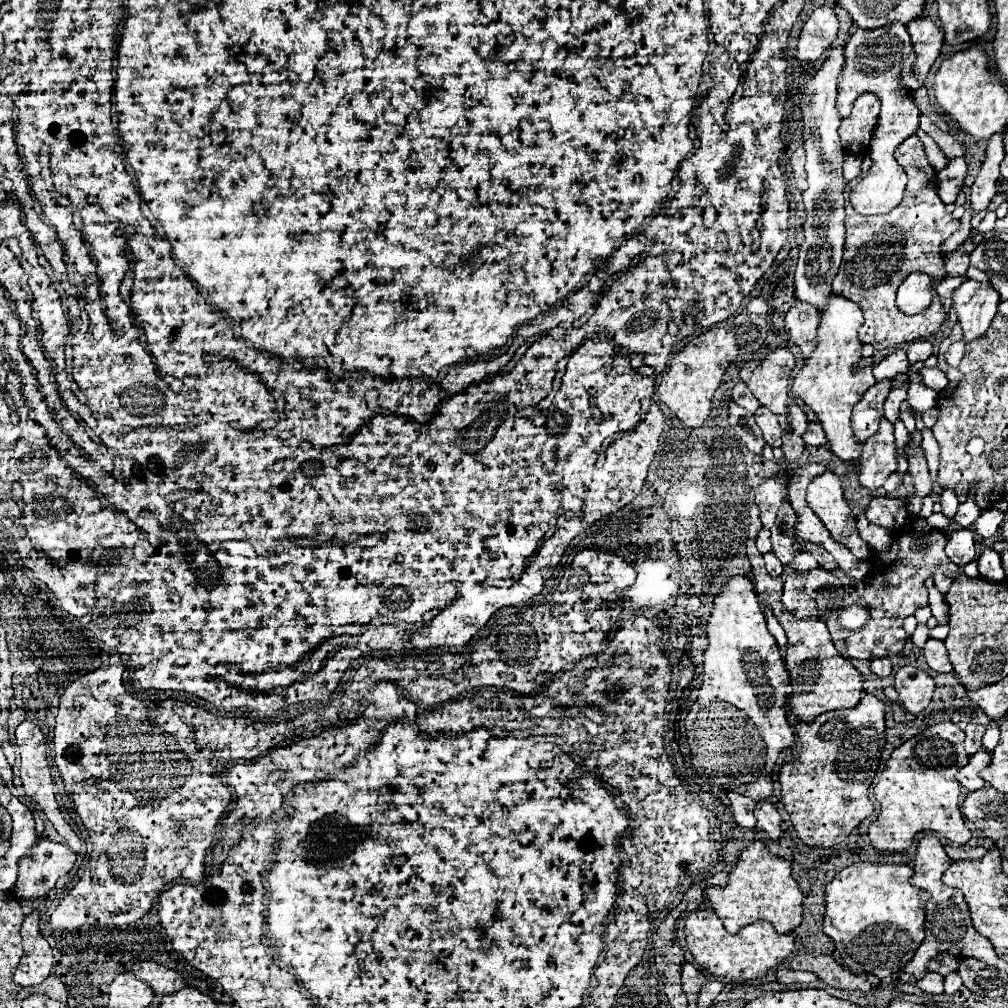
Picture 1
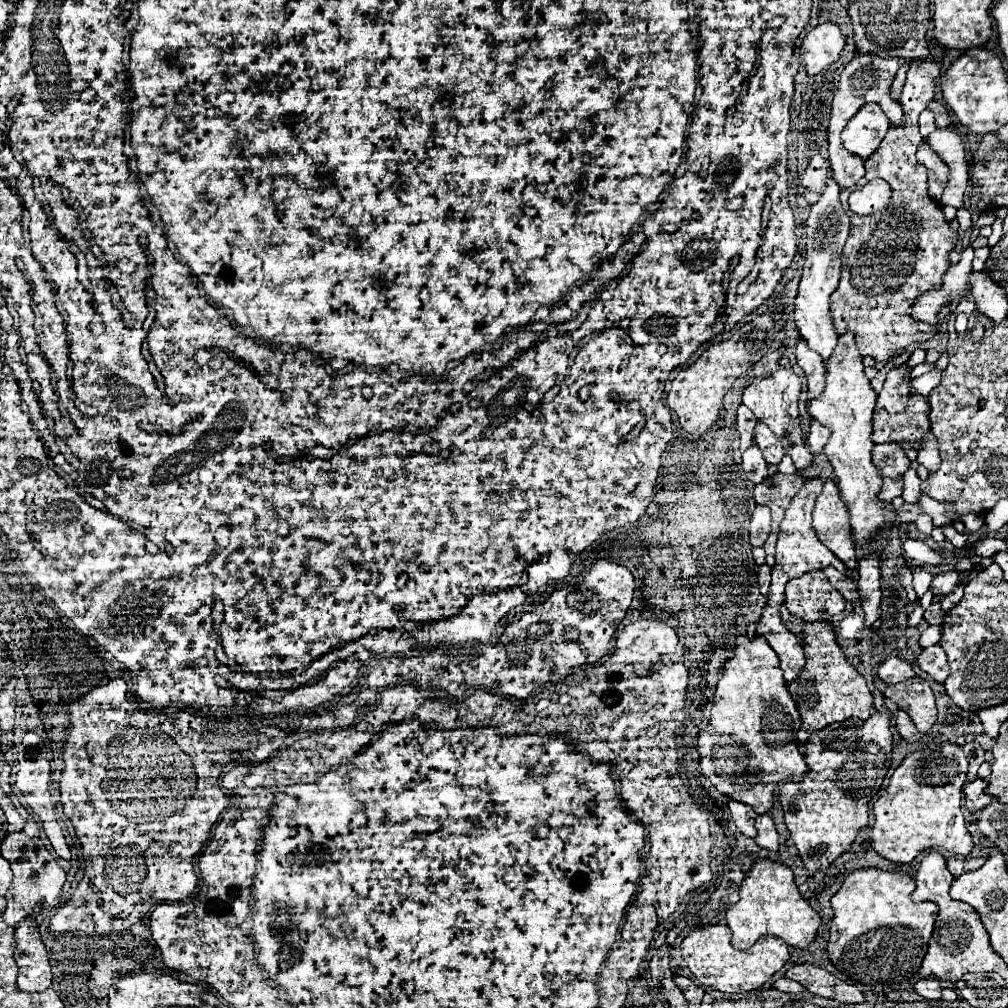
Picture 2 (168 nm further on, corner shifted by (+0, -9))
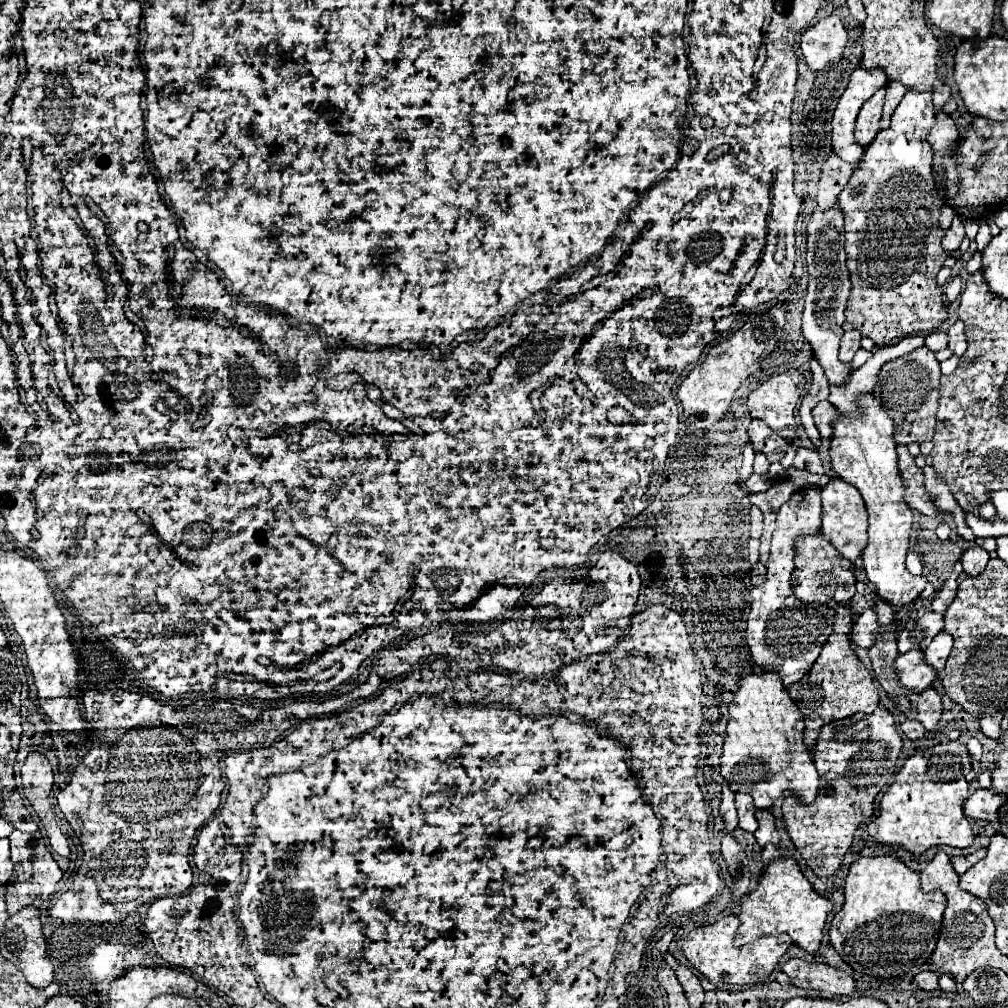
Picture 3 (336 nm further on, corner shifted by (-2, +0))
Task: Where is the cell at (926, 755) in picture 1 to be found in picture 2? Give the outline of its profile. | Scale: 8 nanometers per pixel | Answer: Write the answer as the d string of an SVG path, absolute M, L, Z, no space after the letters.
M940 743L910 753L894 771L888 789L874 803L874 825L870 845L884 859L910 863L924 849L946 849L960 857L972 851L972 837L962 815L962 787L966 783L968 759L960 745Z

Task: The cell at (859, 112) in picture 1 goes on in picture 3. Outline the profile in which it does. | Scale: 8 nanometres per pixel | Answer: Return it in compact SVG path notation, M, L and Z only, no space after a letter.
M886 88L878 90L870 100L864 102L858 120L856 120L856 128L854 128L854 138L860 146L868 146L874 136L880 130L880 118L882 118L882 106L884 106L886 96Z

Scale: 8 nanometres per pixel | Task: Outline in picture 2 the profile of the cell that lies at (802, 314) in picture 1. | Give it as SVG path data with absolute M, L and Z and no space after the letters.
M798 339L798 347L796 347L796 357L798 357L798 365L804 369L804 375L808 379L808 401L816 399L822 395L824 391L824 365L822 365L822 357L818 357L818 353L812 353L808 349L808 345L804 341Z

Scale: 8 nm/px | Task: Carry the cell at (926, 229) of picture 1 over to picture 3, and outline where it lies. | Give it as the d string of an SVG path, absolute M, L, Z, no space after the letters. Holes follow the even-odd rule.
M908 88L896 106L890 126L880 130L870 146L864 148L864 158L858 168L852 172L846 188L838 196L838 204L846 214L846 266L850 270L850 298L846 306L844 330L860 330L862 336L872 338L878 346L888 346L908 334L934 332L948 318L942 302L942 288L936 282L938 272L942 270L944 260L950 256L942 248L942 238L946 230L938 226L942 198L936 194L932 178L932 160L934 152L926 142L928 130L934 126L932 110L932 92L916 92ZM864 184L864 192L854 196L856 186Z

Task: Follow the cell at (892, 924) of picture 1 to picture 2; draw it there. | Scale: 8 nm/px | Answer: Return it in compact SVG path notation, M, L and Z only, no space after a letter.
M858 869L846 877L832 897L834 919L830 925L828 957L848 979L876 985L902 983L912 979L928 951L938 905L932 901L914 903L910 899L914 879L882 869Z

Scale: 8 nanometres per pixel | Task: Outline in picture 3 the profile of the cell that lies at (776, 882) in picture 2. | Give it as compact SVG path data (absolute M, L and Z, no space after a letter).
M794 858L772 860L762 872L756 890L752 890L742 902L742 912L738 916L740 926L738 926L734 944L744 946L752 940L786 932L794 944L798 944L806 952L816 952L822 940L826 916L830 910L832 910L832 902L814 892L814 888L804 878Z

